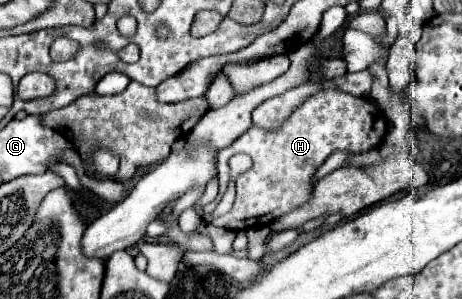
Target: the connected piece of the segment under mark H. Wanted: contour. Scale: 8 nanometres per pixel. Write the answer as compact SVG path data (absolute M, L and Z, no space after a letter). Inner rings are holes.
M322 88L320 92L308 96L278 130L252 126L228 148L218 152L216 168L220 172L220 192L216 200L202 206L204 222L212 222L214 226L228 230L252 228L252 222L266 224L306 204L306 200L312 196L312 178L316 170L334 150L368 152L384 140L386 120L376 118L376 114L378 110L368 98L352 98L352 94L346 94L338 88ZM236 154L248 154L252 158L252 166L246 172L232 176L228 160ZM230 182L236 186L234 206L226 216L212 218L212 210L220 202Z

